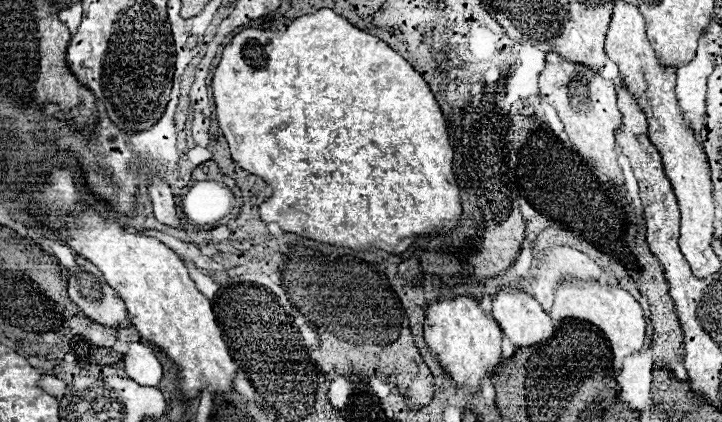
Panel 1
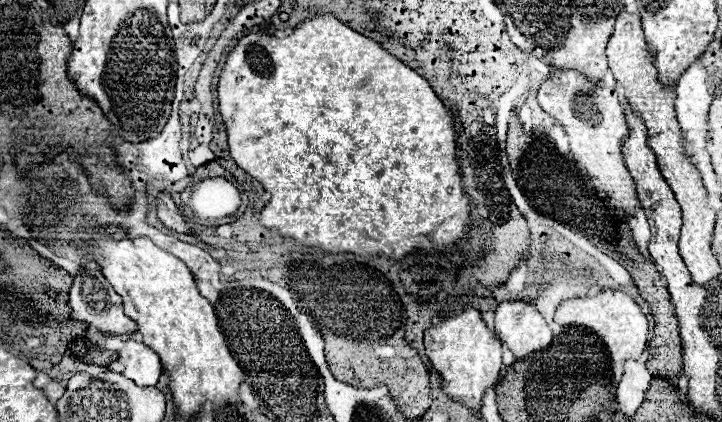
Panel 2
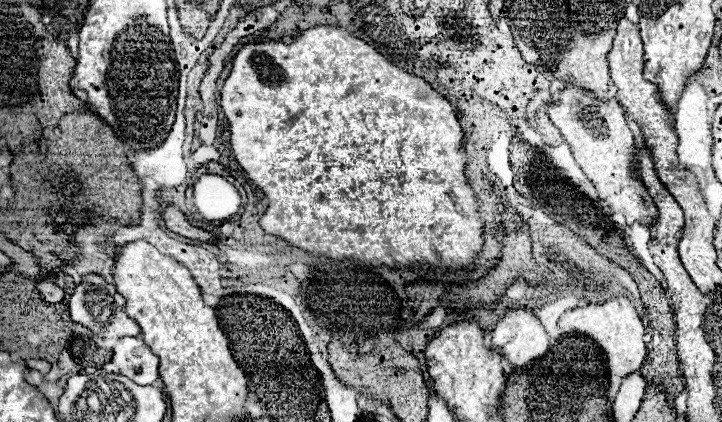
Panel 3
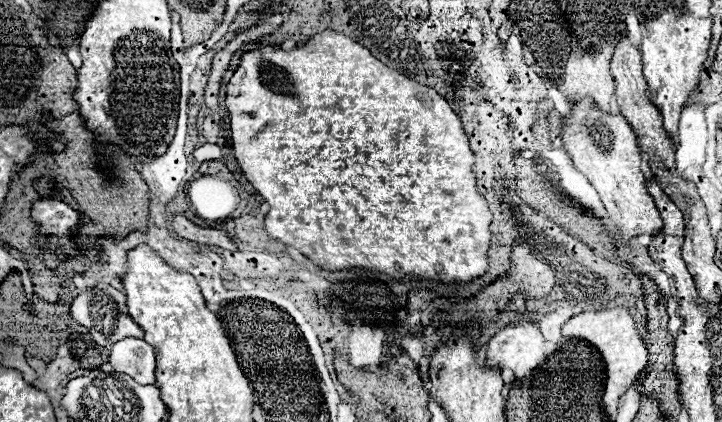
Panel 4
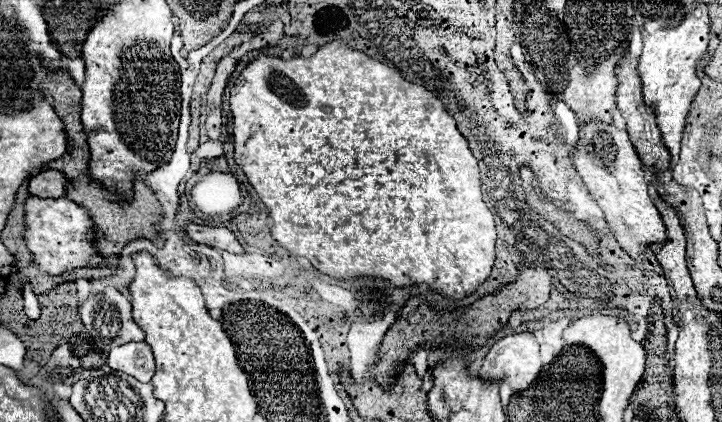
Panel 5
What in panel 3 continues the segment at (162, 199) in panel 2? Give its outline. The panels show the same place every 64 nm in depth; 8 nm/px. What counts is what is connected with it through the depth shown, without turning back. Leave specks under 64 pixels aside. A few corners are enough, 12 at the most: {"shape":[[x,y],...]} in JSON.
{"shape":[[174,204],[164,208],[162,218],[172,232],[210,242],[210,232],[190,226]]}

